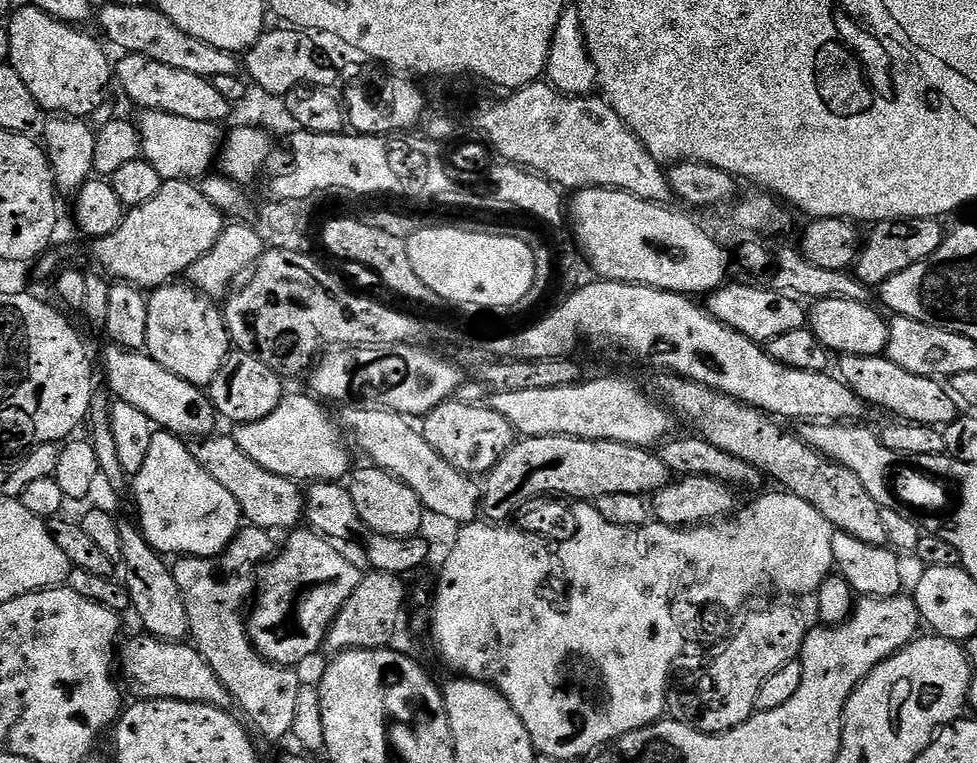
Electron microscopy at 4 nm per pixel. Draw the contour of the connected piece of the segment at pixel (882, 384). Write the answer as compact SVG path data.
M850 354L840 356L838 362L840 362L839 379L843 380L844 385L850 390L854 390L854 394L864 401L865 405L872 407L873 404L876 408L885 408L901 421L925 424L931 428L943 429L957 418L958 401L939 379L912 374L902 366L895 365L885 355Z

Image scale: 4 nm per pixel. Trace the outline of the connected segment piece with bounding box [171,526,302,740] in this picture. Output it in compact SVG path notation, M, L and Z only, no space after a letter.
M241 527L240 533L226 546L224 552L217 556L181 556L171 565L174 582L178 582L178 590L182 590L182 598L186 602L186 618L191 643L202 654L202 658L218 674L222 686L232 696L233 701L248 715L247 723L257 728L268 740L280 740L291 733L294 726L294 709L298 706L298 694L302 687L299 671L282 664L271 664L258 654L248 636L246 609L256 591L256 578L260 565L271 560L278 551L278 540L266 528Z

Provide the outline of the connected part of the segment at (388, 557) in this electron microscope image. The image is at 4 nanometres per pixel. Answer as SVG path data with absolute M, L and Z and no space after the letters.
M316 482L311 485L312 489L306 492L306 520L311 531L319 532L321 536L327 540L335 542L337 545L343 546L345 549L353 548L359 559L363 561L373 572L389 572L395 576L407 577L407 572L416 572L428 560L428 544L423 540L423 535L417 534L407 536L406 538L394 538L393 536L383 536L374 530L370 530L370 526L366 526L366 522L362 522L362 518L358 518L358 510L354 510L354 502L348 497L347 487L340 482Z

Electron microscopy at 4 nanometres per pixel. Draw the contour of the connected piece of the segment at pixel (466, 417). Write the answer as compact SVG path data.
M453 398L434 406L422 420L422 431L426 442L450 462L459 472L467 472L473 478L483 477L491 472L504 455L512 449L518 439L516 429L487 403L467 404L461 398Z

